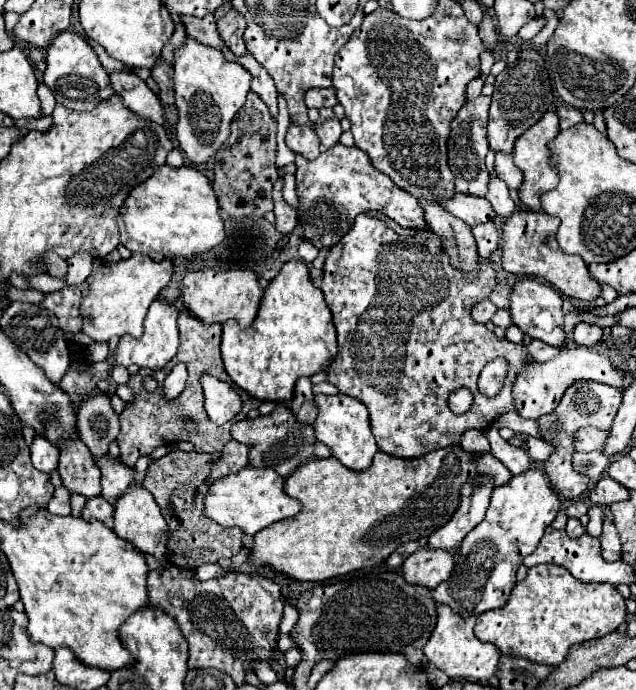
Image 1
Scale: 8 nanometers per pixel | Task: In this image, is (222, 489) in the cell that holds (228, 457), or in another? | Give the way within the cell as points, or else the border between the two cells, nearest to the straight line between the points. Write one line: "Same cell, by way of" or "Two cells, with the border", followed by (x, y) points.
Two cells, with the border (204, 510), (204, 495), (207, 495), (209, 486), (223, 478), (223, 476), (237, 473), (249, 465)

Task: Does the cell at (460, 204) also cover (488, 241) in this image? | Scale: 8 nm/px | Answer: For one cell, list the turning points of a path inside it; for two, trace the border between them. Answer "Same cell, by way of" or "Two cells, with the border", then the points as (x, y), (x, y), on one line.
Two cells, with the border (472, 228), (474, 226), (477, 226), (478, 224), (494, 222)

